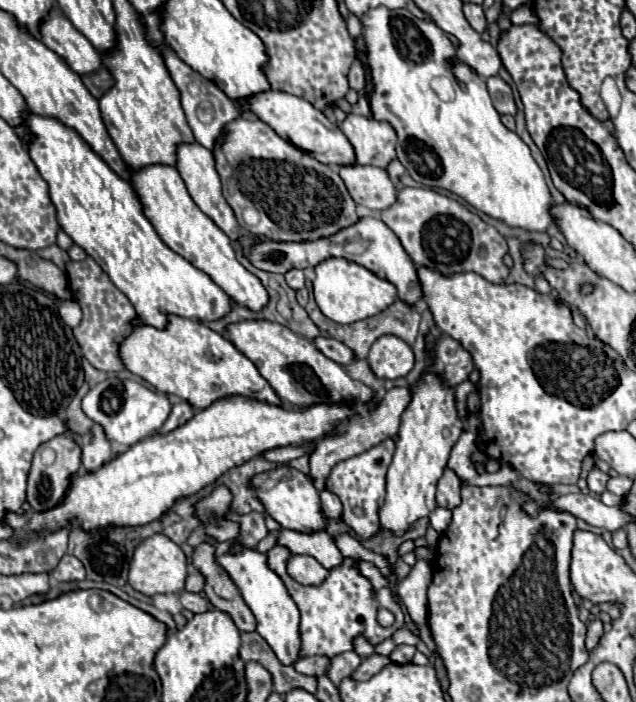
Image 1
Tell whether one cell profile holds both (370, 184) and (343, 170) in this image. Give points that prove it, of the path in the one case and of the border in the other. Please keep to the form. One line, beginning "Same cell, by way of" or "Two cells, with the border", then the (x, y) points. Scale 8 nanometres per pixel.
Same cell, by way of (357, 181)

